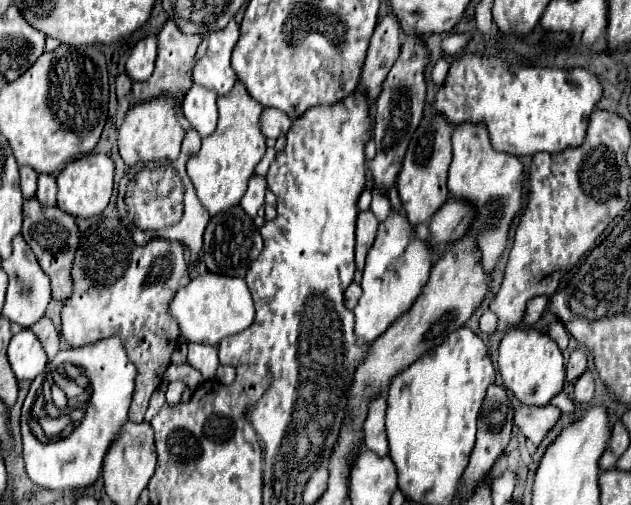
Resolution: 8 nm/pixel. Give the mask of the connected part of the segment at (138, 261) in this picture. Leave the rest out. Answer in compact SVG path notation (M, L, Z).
M118 214L78 220L78 228L80 246L72 266L74 292L62 308L62 336L72 348L110 336L122 340L130 362L138 370L130 420L142 422L150 396L160 386L162 374L170 366L170 356L178 346L178 324L172 320L168 304L190 282L184 246L160 238L138 246Z

